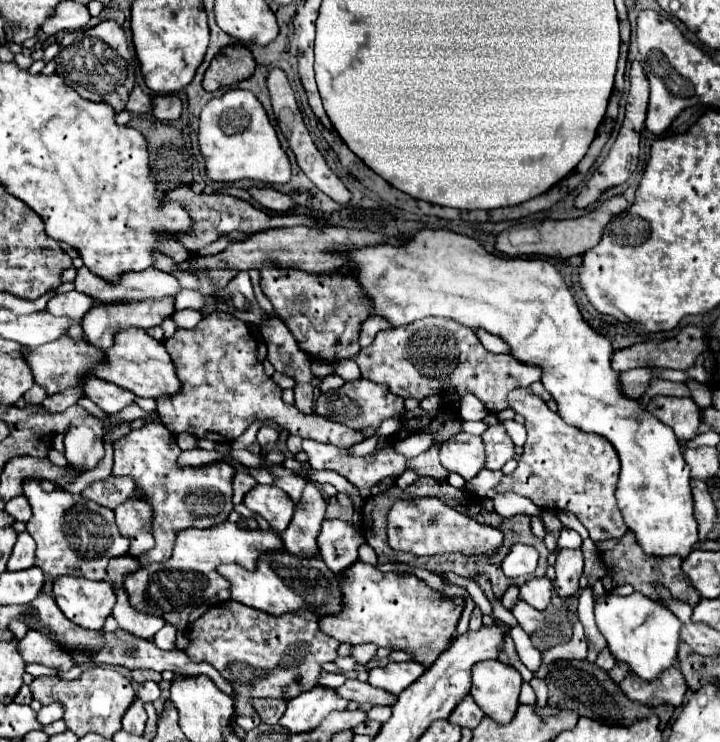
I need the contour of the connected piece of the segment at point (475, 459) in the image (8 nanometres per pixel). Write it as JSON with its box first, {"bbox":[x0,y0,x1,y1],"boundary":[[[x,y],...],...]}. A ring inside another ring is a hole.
{"bbox":[440,434,486,482],"boundary":[[[456,434],[440,446],[440,462],[448,472],[456,472],[470,482],[480,470],[484,470],[486,456],[482,438],[472,434]]]}

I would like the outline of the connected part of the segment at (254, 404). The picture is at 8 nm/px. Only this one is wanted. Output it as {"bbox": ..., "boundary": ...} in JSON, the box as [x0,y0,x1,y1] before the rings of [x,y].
{"bbox":[156,312,368,448],"boundary":[[[212,312],[204,316],[192,330],[176,330],[174,336],[166,340],[166,352],[174,360],[182,390],[174,394],[174,398],[156,400],[156,414],[160,422],[172,434],[188,432],[216,444],[230,444],[256,420],[274,420],[290,435],[342,448],[352,448],[368,438],[364,432],[330,422],[318,414],[306,416],[296,406],[284,404],[282,388],[268,378],[262,364],[256,362],[256,346],[258,340],[250,332],[248,324],[226,312]]]}

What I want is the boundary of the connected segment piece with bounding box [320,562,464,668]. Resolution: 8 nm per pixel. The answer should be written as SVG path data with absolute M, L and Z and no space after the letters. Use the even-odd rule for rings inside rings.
M356 562L340 580L346 610L340 616L320 618L320 628L348 644L376 644L390 650L402 650L416 662L430 668L434 660L452 644L456 624L464 610L462 598L448 598L432 590L416 576L400 576L396 572L380 572L370 564Z

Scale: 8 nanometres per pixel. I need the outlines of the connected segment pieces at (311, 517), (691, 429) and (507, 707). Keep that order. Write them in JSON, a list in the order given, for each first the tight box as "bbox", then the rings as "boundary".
[{"bbox":[282,484,326,554],"boundary":[[[308,484],[302,490],[302,510],[294,512],[294,518],[288,526],[288,530],[282,534],[284,544],[288,546],[286,550],[292,554],[316,554],[316,538],[318,538],[318,528],[322,526],[324,512],[326,512],[326,500],[322,492],[314,486]]]},{"bbox":[650,396,700,440],"boundary":[[[658,396],[650,404],[650,414],[654,414],[660,422],[670,426],[680,440],[692,440],[698,434],[700,426],[700,406],[684,396],[684,398],[672,398],[672,396]]]},{"bbox":[472,660,522,724],"boundary":[[[482,660],[472,666],[472,698],[484,714],[498,724],[508,724],[518,708],[522,676],[500,660]]]}]

